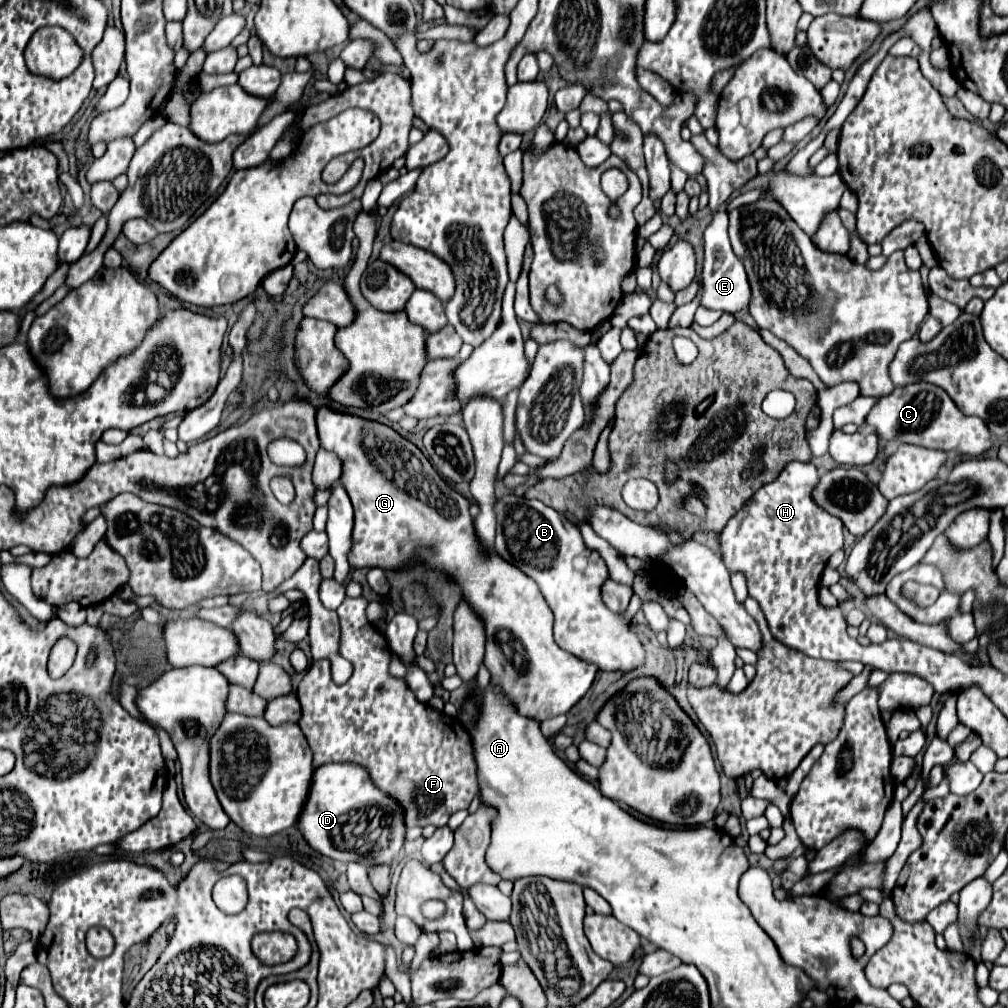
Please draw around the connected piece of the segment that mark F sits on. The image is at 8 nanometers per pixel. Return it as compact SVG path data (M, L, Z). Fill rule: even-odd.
M345 597L337 609L341 621L339 651L353 665L353 675L345 685L335 685L331 679L331 663L327 659L313 661L297 687L297 699L303 713L299 727L313 751L313 767L321 767L325 763L363 765L371 781L375 781L381 791L387 791L387 797L391 797L403 809L407 827L445 827L449 817L461 809L469 809L473 797L477 795L477 765L471 737L459 719L445 719L439 711L419 703L405 681L389 675L391 653L383 633L365 617L367 603L369 601L365 597Z

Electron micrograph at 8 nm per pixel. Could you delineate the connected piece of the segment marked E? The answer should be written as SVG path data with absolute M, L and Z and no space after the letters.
M715 213L711 225L705 229L705 265L703 265L703 289L699 305L705 309L719 309L727 313L737 313L749 305L751 287L741 261L735 257L729 237L727 237L727 213Z

